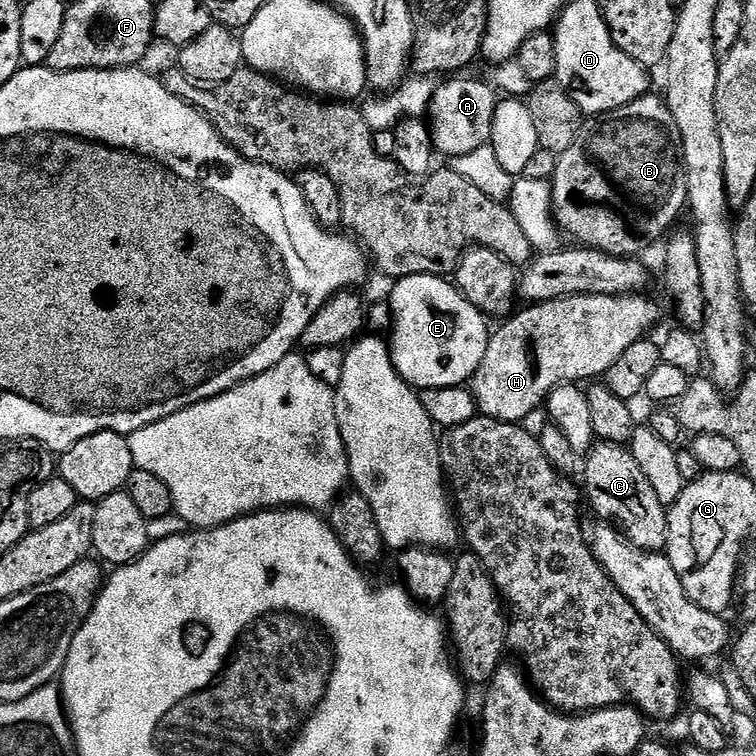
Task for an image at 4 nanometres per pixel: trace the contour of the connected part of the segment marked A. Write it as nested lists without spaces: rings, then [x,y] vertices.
[[[448,78],[445,84],[436,84],[436,93],[428,105],[426,113],[430,121],[432,146],[437,153],[447,158],[468,156],[472,151],[489,143],[491,124],[498,103],[498,92],[491,83],[483,84],[480,80],[460,80],[464,78]]]

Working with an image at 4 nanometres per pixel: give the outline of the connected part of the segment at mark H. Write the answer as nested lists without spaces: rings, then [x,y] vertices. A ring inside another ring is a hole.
[[[629,294],[627,296],[563,296],[557,300],[550,302],[542,302],[541,304],[528,304],[524,309],[517,311],[503,321],[504,324],[500,329],[493,331],[488,337],[488,345],[486,346],[486,354],[482,358],[482,362],[478,366],[478,370],[473,374],[470,381],[470,391],[476,400],[476,406],[479,415],[489,416],[491,420],[501,420],[503,424],[520,424],[524,419],[535,410],[536,407],[543,405],[547,401],[549,394],[561,384],[567,382],[579,385],[580,380],[585,382],[595,381],[597,378],[603,377],[606,370],[610,370],[610,366],[614,366],[614,362],[618,362],[618,358],[622,358],[622,354],[626,354],[626,349],[634,346],[634,342],[645,339],[649,335],[648,332],[652,328],[652,323],[659,318],[660,312],[656,309],[656,304],[652,300],[647,300],[644,294]]]

